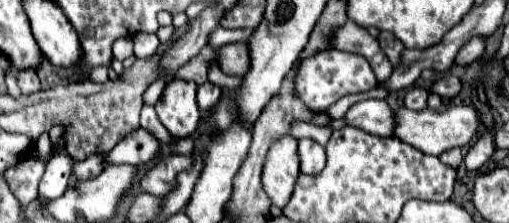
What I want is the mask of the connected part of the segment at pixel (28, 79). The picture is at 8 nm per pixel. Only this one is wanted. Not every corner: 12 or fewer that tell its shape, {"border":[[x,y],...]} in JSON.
{"border":[[19,72],[23,94],[41,90],[37,72]]}

